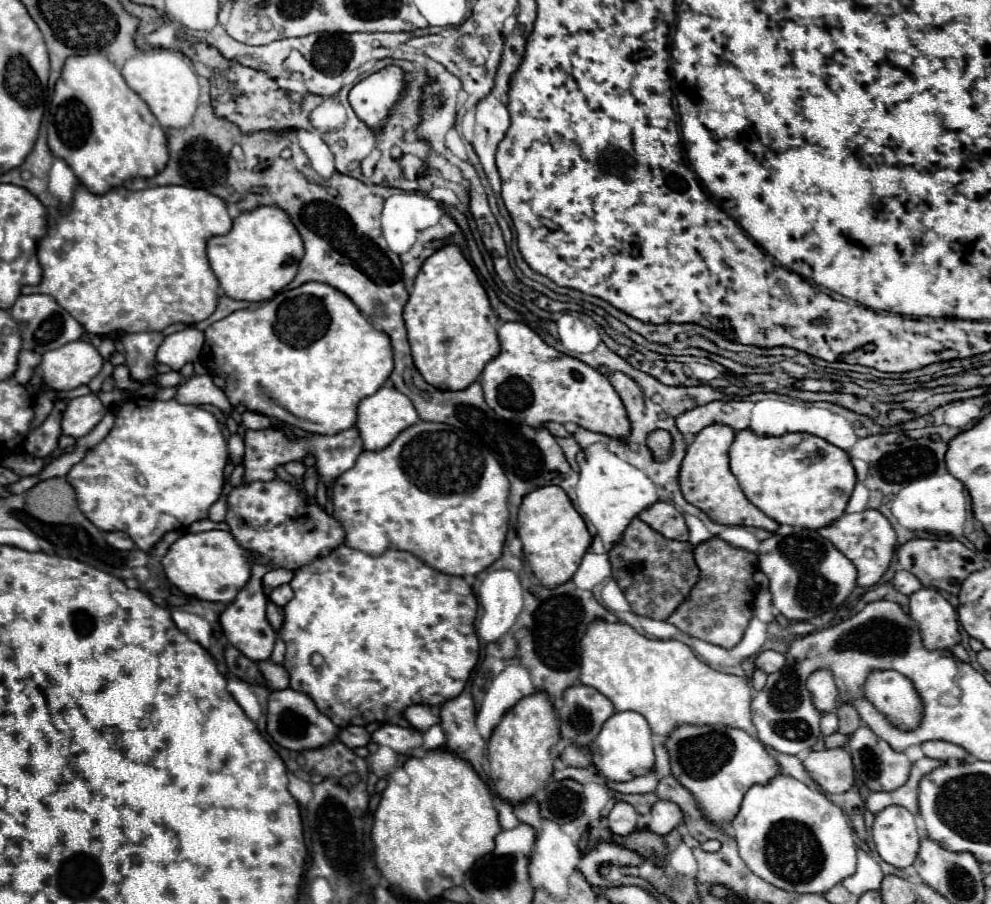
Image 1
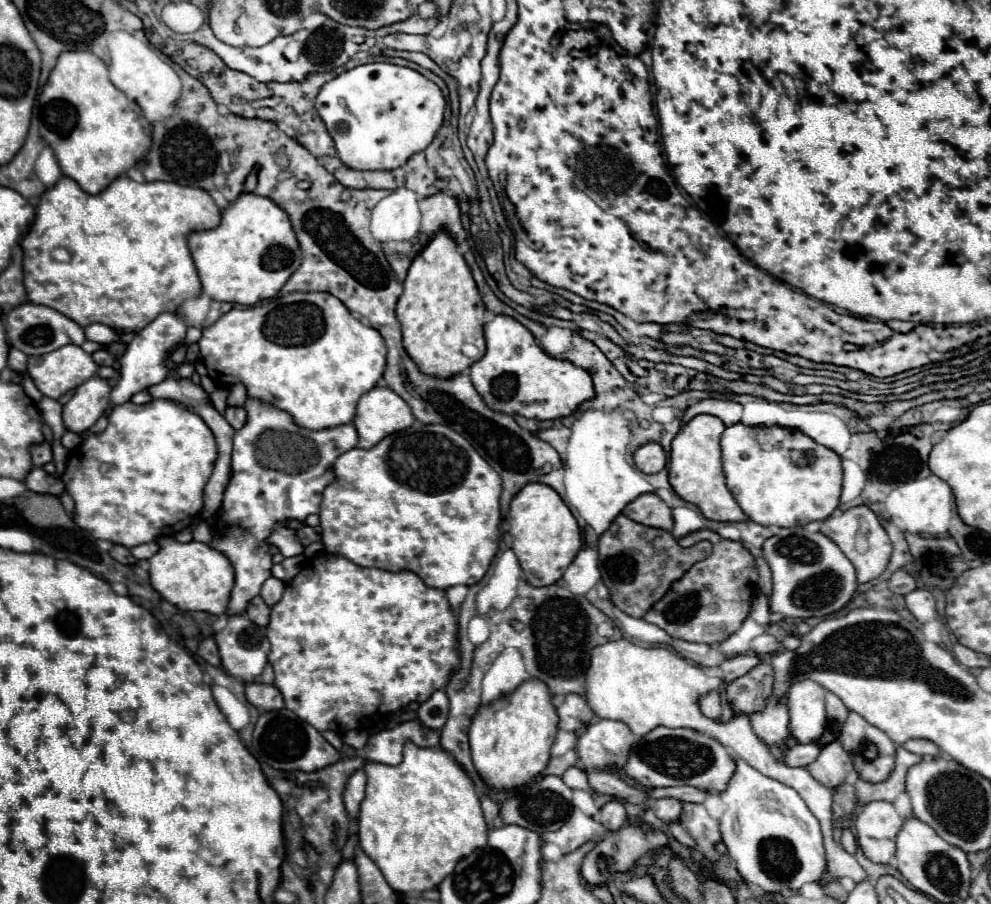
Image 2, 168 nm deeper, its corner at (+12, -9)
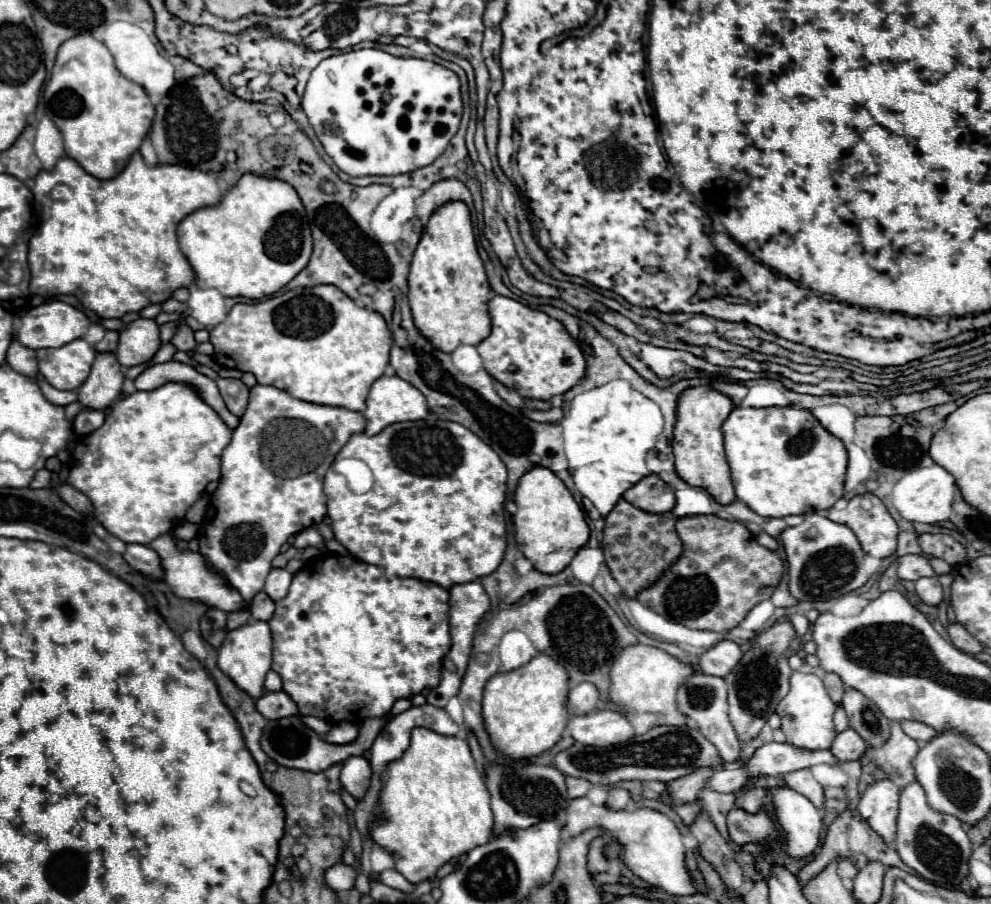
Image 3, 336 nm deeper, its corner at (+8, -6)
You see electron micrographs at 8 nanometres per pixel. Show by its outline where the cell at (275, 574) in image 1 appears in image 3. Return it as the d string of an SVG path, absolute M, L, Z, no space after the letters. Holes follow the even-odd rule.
M258 592L250 602L250 614L254 620L270 620L274 614L274 602L264 592Z

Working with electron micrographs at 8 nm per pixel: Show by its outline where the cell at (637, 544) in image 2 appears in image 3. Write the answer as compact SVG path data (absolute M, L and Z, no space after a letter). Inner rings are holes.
M620 498L620 502L610 510L604 526L602 552L614 580L622 586L624 596L632 598L640 590L652 586L662 576L662 572L680 558L682 542L676 534L674 522L676 518L672 512L650 514L628 504L624 498Z

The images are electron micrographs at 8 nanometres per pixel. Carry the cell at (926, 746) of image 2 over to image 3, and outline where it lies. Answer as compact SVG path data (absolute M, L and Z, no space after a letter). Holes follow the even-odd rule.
M902 720L900 724L902 724L902 730L904 730L910 738L914 738L914 740L928 742L928 740L932 740L932 738L938 734L932 726L924 724L924 722L916 722L916 720Z

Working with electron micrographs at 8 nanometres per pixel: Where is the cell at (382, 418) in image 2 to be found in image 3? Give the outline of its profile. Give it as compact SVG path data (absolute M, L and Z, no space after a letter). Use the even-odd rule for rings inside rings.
M380 376L368 394L366 402L366 434L374 436L394 422L422 420L428 414L424 394L410 382L398 376Z

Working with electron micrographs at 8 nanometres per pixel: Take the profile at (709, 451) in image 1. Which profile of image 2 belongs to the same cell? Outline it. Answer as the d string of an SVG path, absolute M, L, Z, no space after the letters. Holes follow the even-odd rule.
M696 415L690 423L686 423L672 441L668 481L680 499L696 505L706 519L742 523L748 521L748 515L738 507L732 493L728 491L720 463L720 437L724 429L724 423L712 415Z

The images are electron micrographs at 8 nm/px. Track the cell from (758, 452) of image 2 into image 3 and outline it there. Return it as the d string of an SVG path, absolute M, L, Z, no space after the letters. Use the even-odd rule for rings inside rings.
M736 406L726 418L722 432L736 498L756 514L770 518L808 514L832 508L842 498L846 448L812 412L798 406Z

